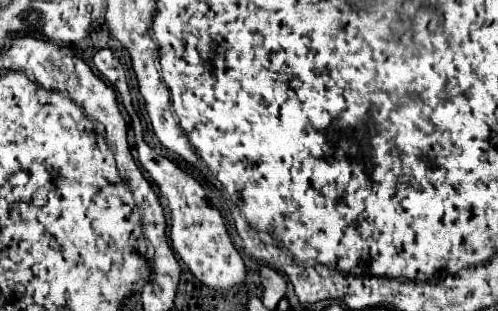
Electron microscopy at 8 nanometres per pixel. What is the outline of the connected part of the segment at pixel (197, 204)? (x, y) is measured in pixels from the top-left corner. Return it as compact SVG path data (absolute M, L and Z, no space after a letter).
M105 48L105 50L99 50L95 54L93 64L97 66L99 74L103 74L103 78L121 94L123 106L127 108L129 116L133 118L133 130L135 130L135 142L137 142L137 156L139 156L141 166L149 172L149 176L157 184L159 194L167 200L167 206L171 208L171 244L173 244L175 252L179 254L179 258L185 262L185 266L191 270L191 274L201 284L205 284L207 288L231 290L231 288L243 286L245 278L247 278L247 268L243 264L243 258L235 250L229 234L227 234L227 228L223 224L223 218L221 218L219 210L207 204L203 186L195 178L191 178L187 172L183 172L175 162L171 162L165 156L159 156L157 152L153 152L143 142L141 122L139 122L139 116L133 110L129 88L127 88L125 70L123 70L123 64L119 62L119 58L115 58L109 48Z

